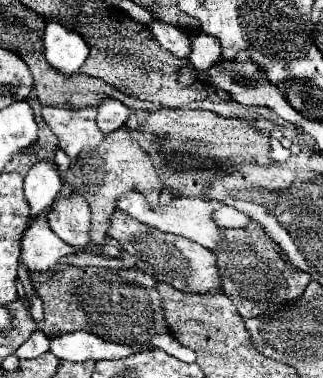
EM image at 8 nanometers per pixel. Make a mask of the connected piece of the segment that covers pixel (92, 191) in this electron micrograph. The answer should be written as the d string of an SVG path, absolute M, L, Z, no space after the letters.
M117 129L109 133L103 145L99 145L99 149L85 149L83 157L79 157L79 161L71 165L69 171L65 173L65 181L73 189L77 189L89 203L91 219L93 219L91 241L95 245L103 245L105 241L109 241L107 227L113 213L117 211L117 199L123 193L131 193L131 191L139 193L149 201L151 207L157 207L159 195L163 191L161 177L155 165L151 163L149 155L139 147L139 143L125 129Z

